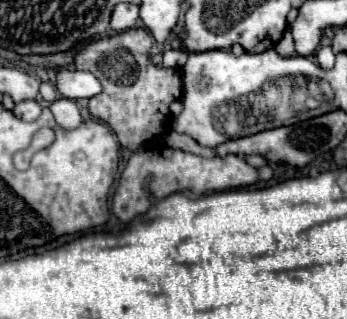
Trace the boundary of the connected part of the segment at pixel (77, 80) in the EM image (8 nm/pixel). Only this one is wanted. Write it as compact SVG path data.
M62 68L56 74L56 88L64 98L80 100L80 98L92 98L100 94L100 82L90 72L78 72Z

